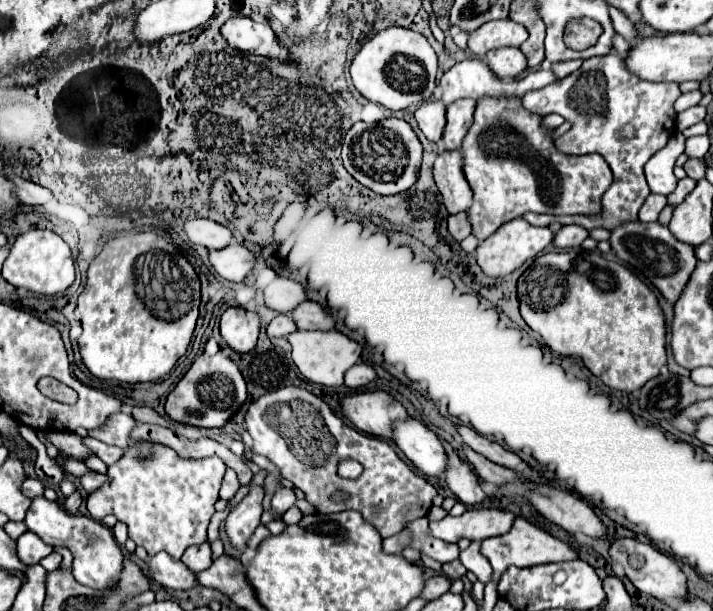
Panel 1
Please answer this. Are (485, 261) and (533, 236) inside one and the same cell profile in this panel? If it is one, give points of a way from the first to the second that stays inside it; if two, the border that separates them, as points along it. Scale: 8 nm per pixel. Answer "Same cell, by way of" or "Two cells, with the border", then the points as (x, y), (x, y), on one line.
Same cell, by way of (485, 257)

